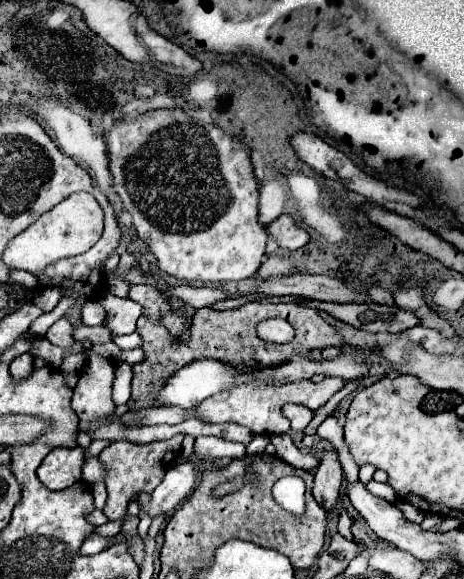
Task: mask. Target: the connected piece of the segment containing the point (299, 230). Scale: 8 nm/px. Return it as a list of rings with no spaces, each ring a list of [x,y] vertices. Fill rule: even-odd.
[[[281,215],[267,227],[267,231],[271,235],[275,235],[279,241],[279,247],[283,247],[287,251],[297,251],[311,241],[309,231],[305,227],[299,227],[299,223],[295,223],[293,215]]]

